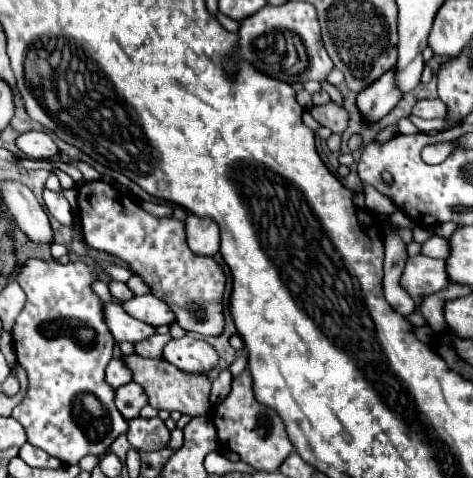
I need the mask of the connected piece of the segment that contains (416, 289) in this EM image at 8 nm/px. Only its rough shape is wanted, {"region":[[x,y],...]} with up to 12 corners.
{"region":[[409,257],[399,285],[419,311],[449,285],[443,259]]}

